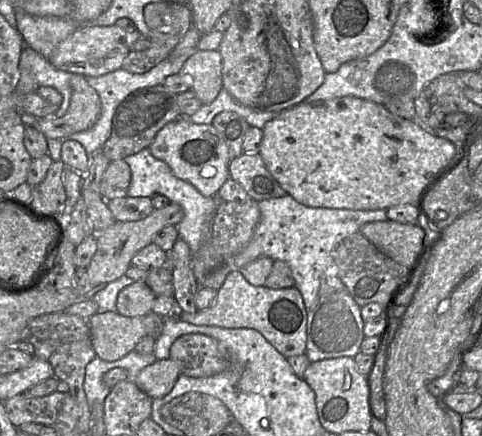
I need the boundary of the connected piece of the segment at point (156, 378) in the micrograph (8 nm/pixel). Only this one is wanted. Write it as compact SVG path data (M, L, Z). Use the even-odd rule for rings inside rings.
M171 358L156 360L134 379L137 386L151 398L163 398L173 389L181 375Z

